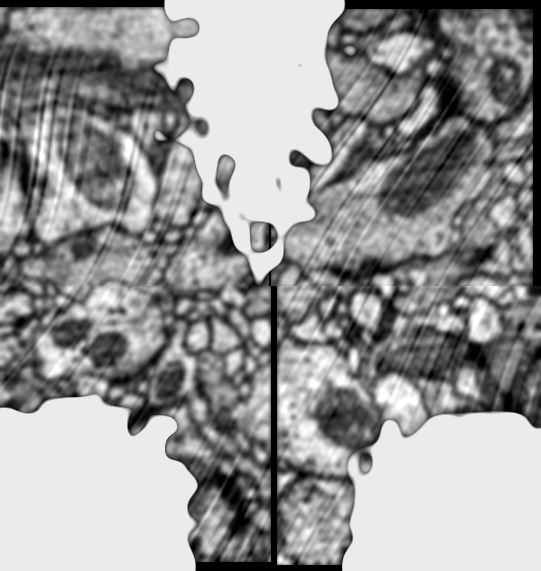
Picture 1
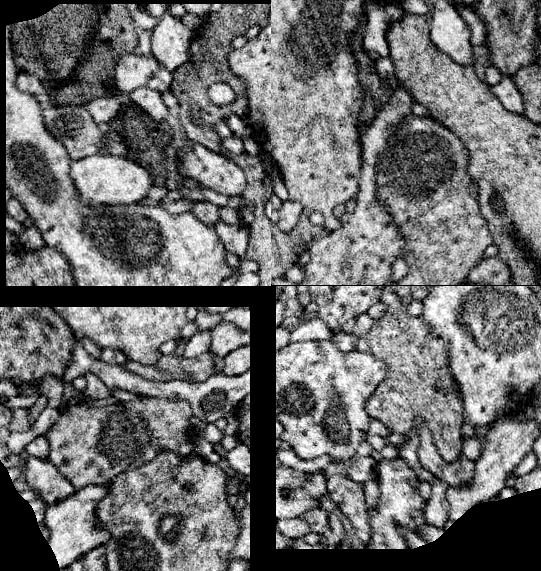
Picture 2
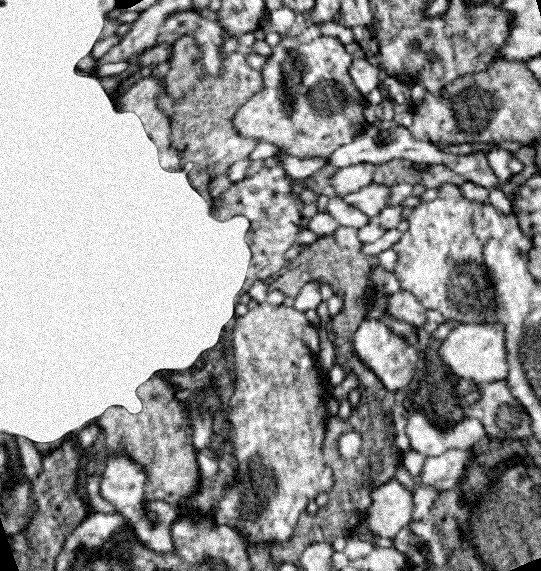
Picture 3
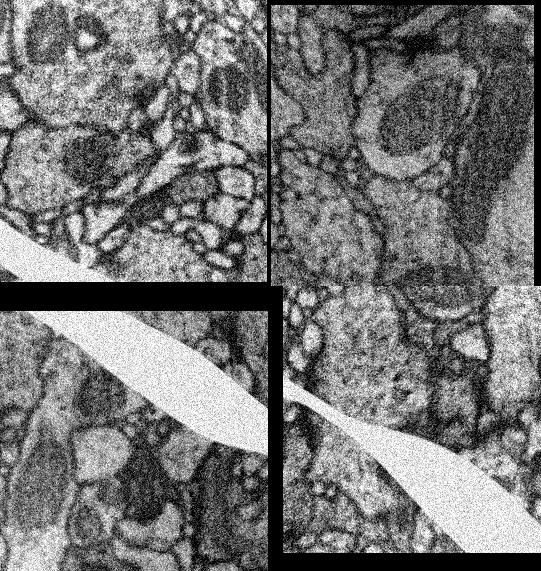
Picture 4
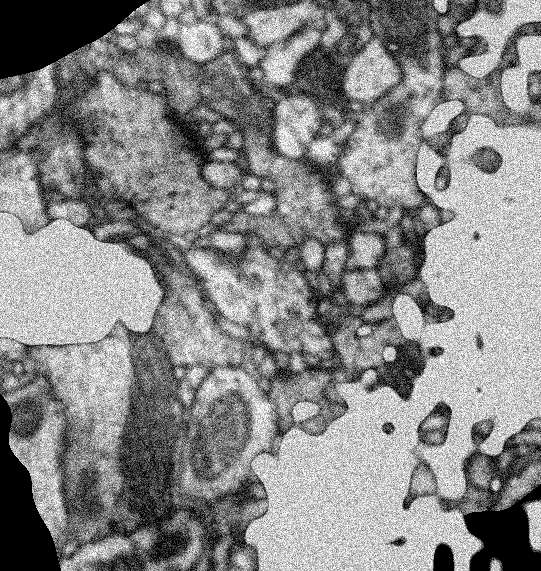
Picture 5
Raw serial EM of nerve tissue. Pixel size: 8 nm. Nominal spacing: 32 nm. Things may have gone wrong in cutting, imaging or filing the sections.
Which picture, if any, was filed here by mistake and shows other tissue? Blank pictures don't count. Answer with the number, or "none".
none

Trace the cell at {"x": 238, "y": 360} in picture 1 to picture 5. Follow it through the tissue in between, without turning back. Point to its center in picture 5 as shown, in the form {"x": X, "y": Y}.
{"x": 394, "y": 237}

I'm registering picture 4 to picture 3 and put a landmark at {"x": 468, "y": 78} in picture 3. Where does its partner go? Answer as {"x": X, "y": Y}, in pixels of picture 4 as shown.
{"x": 76, "y": 126}

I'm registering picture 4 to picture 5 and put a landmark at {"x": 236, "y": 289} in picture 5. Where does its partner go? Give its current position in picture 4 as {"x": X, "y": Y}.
{"x": 345, "y": 238}

